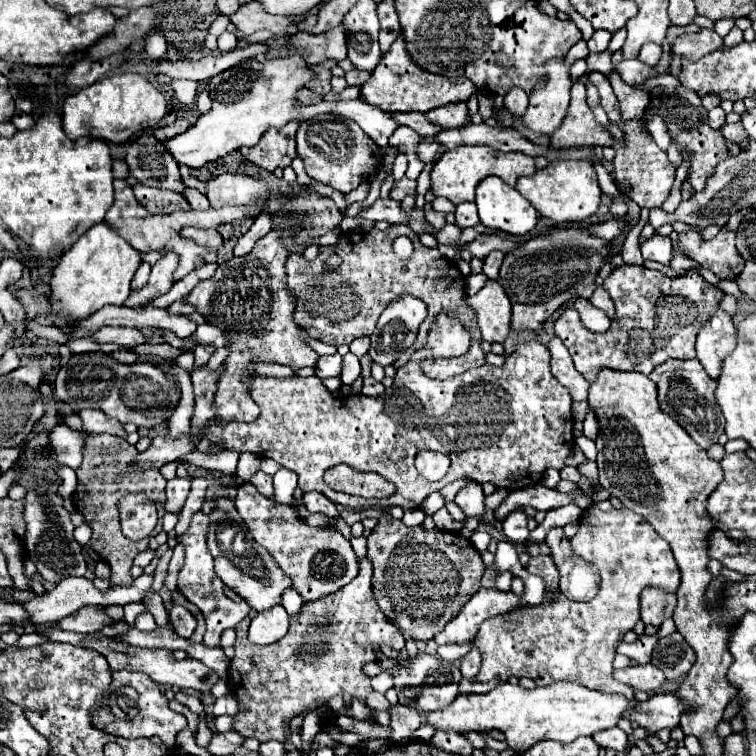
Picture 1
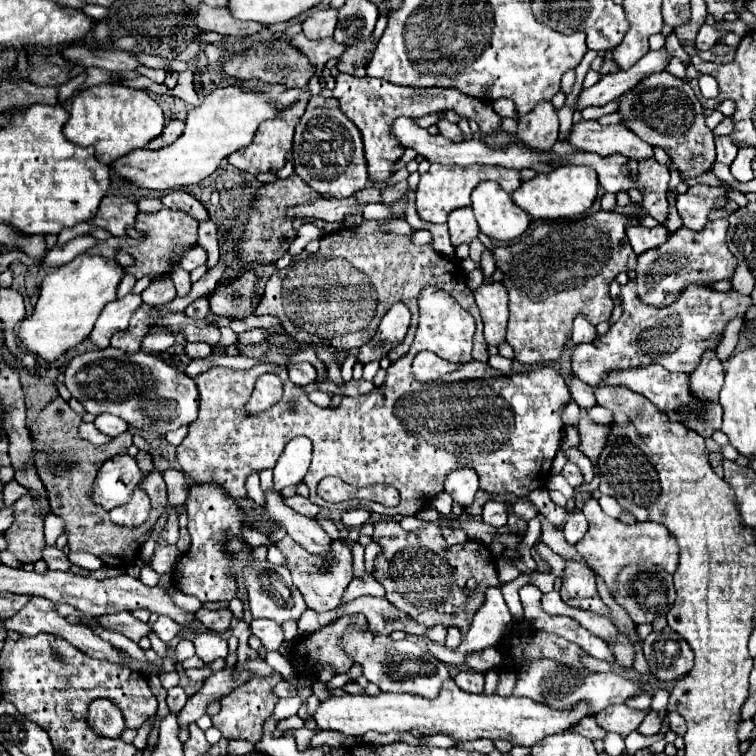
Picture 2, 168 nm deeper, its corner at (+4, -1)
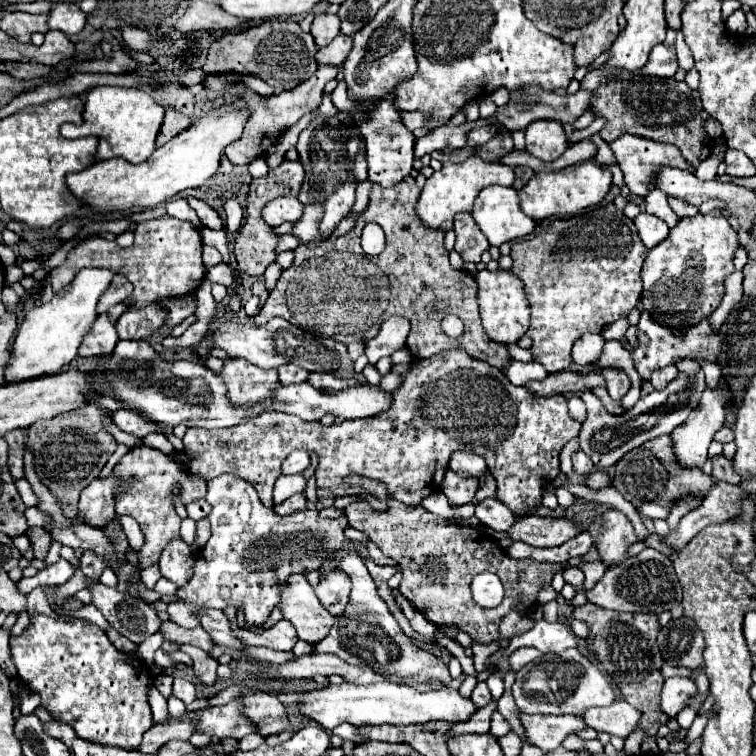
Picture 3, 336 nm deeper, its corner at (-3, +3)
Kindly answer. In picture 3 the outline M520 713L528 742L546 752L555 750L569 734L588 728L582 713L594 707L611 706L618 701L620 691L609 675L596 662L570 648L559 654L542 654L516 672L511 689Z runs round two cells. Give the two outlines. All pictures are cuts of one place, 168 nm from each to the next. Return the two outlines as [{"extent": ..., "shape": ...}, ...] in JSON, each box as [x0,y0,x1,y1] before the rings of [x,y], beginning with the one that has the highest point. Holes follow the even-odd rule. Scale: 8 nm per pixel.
[{"extent":[511,648,620,716],"shape":[[[570,648],[559,654],[542,654],[516,672],[511,689],[519,711],[525,714],[582,716],[587,709],[611,706],[618,701],[620,691],[609,675],[596,662]]]},{"extent":[520,713,588,752],"shape":[[[520,713],[528,742],[546,752],[555,750],[569,734],[588,728],[586,721],[574,715],[541,715]]]}]

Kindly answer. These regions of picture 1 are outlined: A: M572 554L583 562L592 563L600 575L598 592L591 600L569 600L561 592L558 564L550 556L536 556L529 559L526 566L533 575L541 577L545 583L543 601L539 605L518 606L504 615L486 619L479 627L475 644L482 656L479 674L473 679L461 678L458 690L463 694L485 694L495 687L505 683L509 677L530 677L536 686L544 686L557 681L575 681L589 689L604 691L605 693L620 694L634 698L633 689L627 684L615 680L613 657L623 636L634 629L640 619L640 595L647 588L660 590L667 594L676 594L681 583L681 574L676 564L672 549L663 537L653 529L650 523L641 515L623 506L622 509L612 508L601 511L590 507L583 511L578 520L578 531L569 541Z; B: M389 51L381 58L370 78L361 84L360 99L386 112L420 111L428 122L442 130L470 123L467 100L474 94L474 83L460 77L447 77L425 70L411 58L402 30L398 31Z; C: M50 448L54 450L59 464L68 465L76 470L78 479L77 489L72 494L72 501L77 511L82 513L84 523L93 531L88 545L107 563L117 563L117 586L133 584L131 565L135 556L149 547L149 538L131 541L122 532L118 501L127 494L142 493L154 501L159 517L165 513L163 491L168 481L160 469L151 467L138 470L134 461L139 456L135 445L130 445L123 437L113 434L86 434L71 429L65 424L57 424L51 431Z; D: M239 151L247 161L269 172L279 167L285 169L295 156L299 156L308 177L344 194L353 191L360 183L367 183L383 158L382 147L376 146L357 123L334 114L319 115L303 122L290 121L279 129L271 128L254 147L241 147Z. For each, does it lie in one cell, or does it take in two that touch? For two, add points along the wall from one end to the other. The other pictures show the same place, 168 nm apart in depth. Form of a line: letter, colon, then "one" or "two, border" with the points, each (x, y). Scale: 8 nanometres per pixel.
A: one
B: two, border (465, 102), (458, 101), (441, 104), (429, 109), (424, 114)
C: two, border (86, 434), (82, 459), (76, 469)
D: two, border (300, 122), (295, 132), (296, 155)

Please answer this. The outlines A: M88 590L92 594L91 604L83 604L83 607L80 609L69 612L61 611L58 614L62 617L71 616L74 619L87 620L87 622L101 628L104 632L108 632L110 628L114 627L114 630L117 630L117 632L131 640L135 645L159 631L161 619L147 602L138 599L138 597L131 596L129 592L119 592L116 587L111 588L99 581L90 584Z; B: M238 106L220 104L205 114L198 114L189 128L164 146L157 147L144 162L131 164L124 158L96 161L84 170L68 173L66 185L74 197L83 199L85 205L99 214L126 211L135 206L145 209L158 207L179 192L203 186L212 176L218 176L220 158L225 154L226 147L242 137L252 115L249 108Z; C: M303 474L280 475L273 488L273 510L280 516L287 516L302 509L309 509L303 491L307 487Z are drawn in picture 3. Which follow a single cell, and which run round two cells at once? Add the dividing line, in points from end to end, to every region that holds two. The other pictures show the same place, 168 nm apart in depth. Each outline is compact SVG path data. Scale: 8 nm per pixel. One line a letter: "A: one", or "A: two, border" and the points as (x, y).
A: two, border (93, 603), (103, 615), (112, 626)
B: one
C: two, border (302, 492), (295, 492), (274, 506)

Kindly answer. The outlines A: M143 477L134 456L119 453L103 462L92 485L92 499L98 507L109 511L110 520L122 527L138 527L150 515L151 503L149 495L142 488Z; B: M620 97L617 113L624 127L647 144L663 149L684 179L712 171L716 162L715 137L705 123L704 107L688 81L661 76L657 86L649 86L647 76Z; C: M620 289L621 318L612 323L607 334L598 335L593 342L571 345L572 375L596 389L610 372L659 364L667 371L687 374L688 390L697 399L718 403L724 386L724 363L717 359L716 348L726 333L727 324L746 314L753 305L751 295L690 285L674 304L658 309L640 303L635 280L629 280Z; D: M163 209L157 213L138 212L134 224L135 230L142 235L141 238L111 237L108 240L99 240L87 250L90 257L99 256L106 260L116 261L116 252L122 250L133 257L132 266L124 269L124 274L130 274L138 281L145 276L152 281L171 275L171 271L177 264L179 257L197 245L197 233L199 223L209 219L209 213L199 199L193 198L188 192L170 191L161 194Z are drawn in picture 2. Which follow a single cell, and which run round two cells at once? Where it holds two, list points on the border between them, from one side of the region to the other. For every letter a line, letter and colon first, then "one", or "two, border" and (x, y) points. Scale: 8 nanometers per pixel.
A: two, border (141, 483), (134, 488), (130, 498), (125, 503), (116, 505), (109, 511)
B: one
C: two, border (715, 351), (708, 350), (702, 356), (696, 368), (688, 375)
D: two, border (164, 207), (185, 211), (198, 223)

